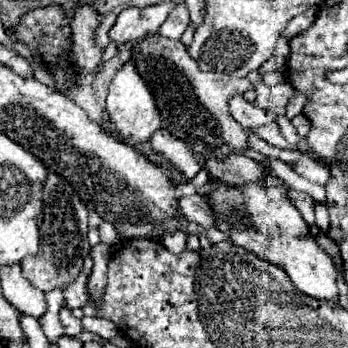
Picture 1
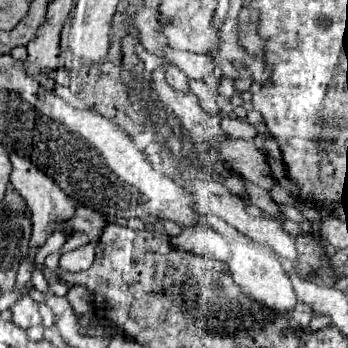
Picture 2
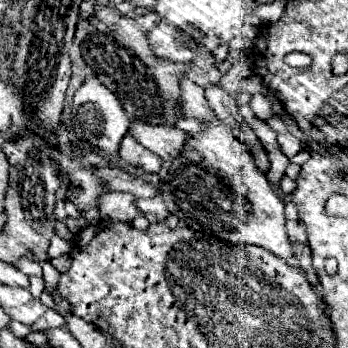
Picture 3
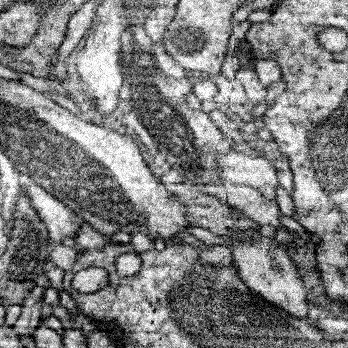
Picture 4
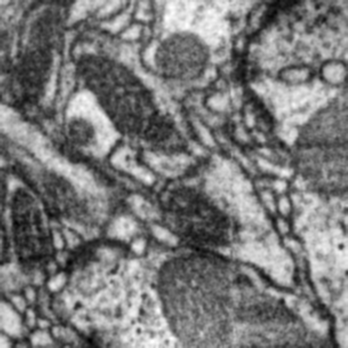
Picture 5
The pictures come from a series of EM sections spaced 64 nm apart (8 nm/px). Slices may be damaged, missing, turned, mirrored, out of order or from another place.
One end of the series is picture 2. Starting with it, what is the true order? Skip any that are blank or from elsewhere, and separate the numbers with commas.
2, 4, 1, 5, 3

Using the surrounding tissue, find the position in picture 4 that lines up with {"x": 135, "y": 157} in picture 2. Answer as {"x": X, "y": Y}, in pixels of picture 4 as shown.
{"x": 151, "y": 177}

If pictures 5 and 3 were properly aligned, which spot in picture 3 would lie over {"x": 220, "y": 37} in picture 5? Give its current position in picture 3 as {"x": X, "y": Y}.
{"x": 231, "y": 21}

